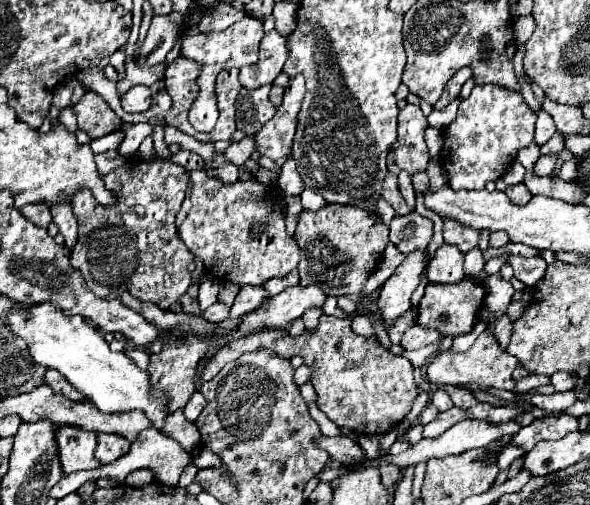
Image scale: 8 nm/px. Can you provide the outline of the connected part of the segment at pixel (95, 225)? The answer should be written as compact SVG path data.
M127 158L121 168L103 176L103 180L107 188L117 194L115 206L99 206L93 194L87 190L79 190L71 202L79 222L79 240L71 250L71 266L81 270L87 286L101 298L119 298L121 292L127 290L137 300L155 302L159 308L167 310L181 298L181 294L187 292L191 284L191 274L187 266L195 258L191 250L185 248L175 228L175 216L187 192L187 170L169 160L157 160L147 164Z

